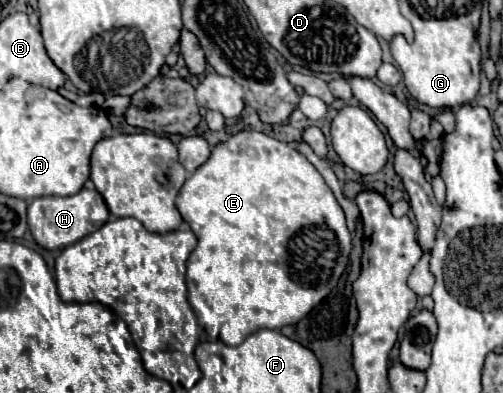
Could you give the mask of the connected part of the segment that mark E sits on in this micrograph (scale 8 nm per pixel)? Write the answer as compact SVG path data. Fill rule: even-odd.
M239 132L231 136L227 142L217 144L211 152L211 158L203 166L199 166L199 170L191 178L187 178L187 182L177 194L175 204L183 220L191 226L191 230L195 232L199 240L197 248L191 252L187 260L187 294L189 294L189 304L193 308L193 314L199 325L198 344L219 340L227 346L239 346L239 342L243 342L255 330L261 330L261 328L277 330L287 324L297 324L313 306L317 306L331 292L333 274L335 274L335 280L339 280L339 276L343 274L347 266L349 252L351 252L351 234L345 224L345 214L331 192L331 188L325 184L323 176L315 170L315 166L305 156L301 156L293 146L281 140L269 138L261 132Z

